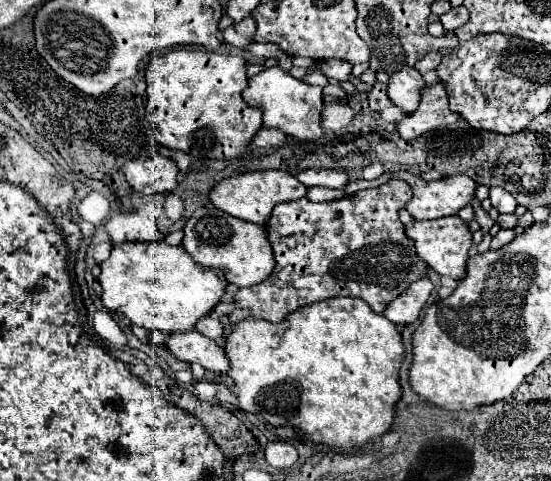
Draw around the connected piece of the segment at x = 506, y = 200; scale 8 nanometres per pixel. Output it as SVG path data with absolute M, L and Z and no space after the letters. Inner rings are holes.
M491 187L489 201L491 201L491 205L493 205L499 213L513 213L515 207L517 207L515 197L513 197L509 191L501 189L501 187Z

